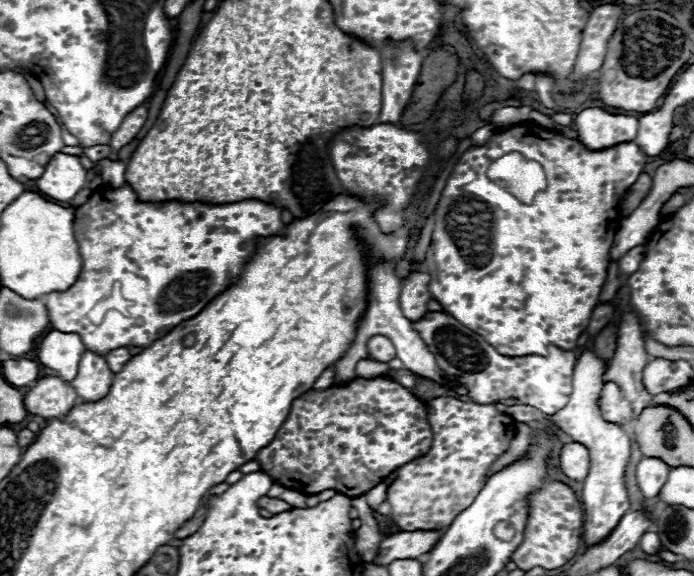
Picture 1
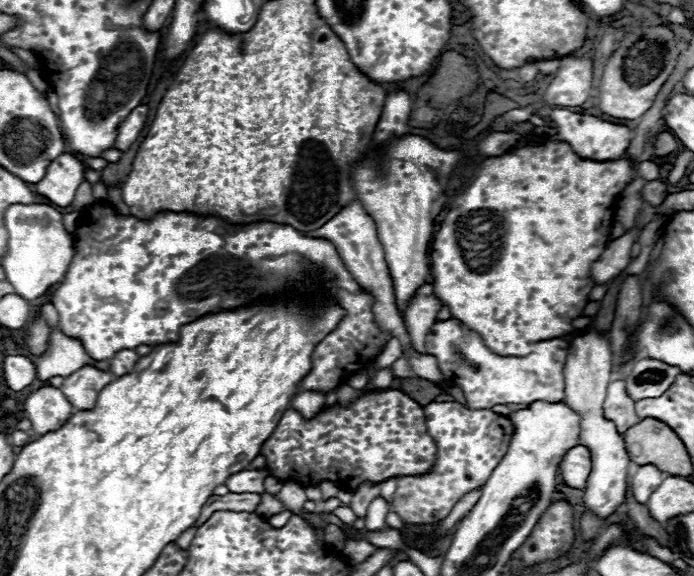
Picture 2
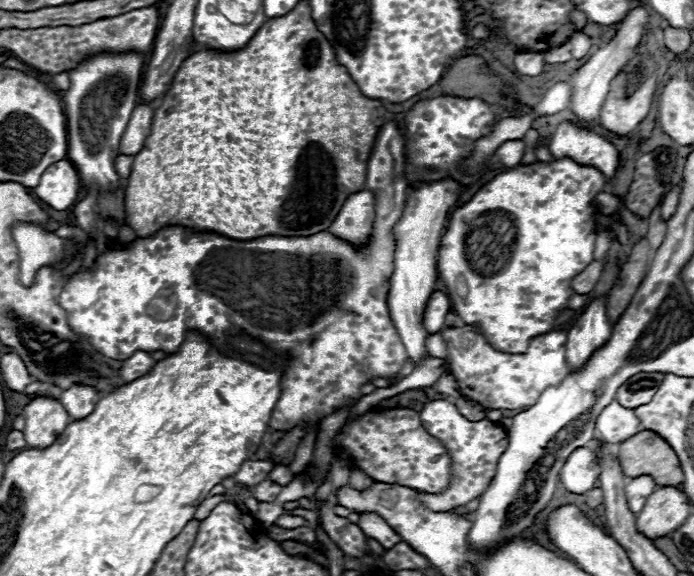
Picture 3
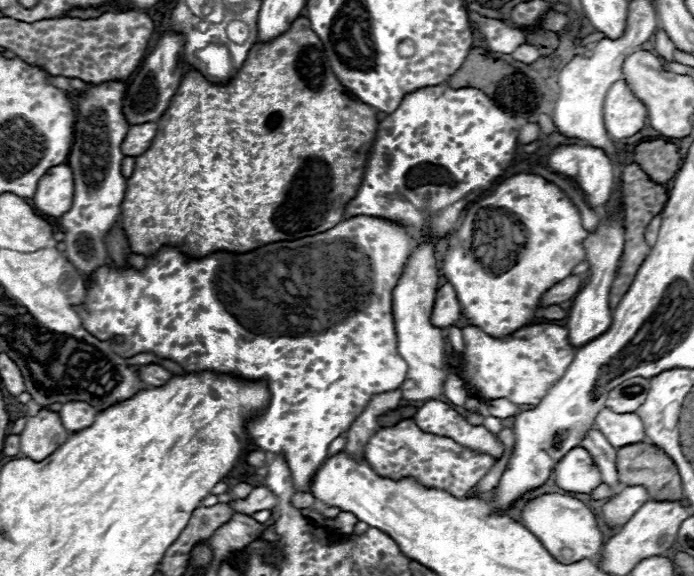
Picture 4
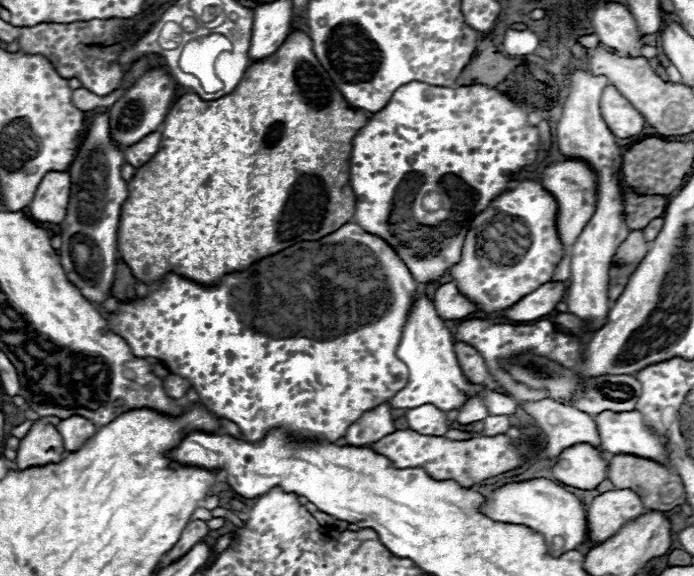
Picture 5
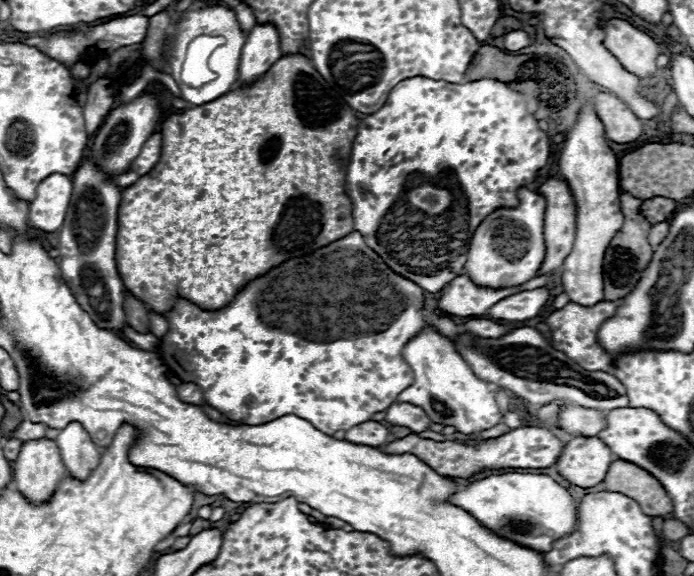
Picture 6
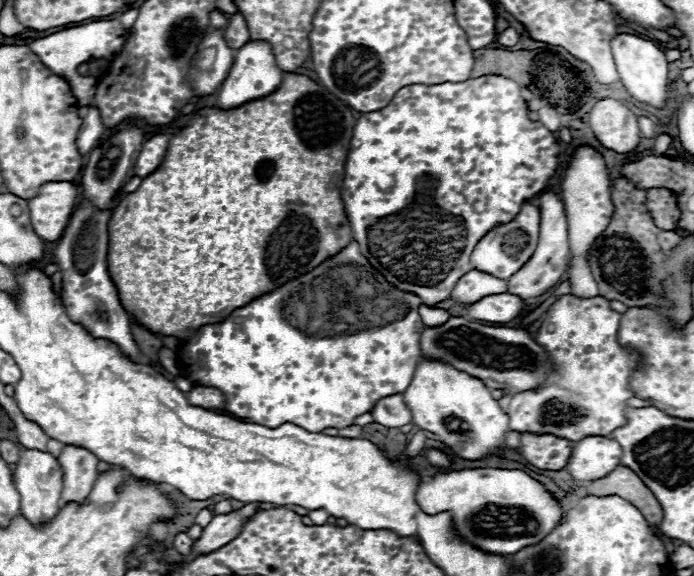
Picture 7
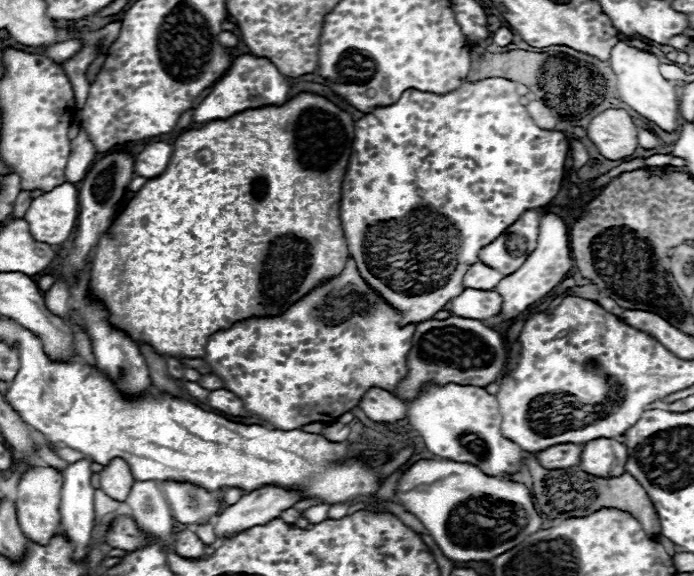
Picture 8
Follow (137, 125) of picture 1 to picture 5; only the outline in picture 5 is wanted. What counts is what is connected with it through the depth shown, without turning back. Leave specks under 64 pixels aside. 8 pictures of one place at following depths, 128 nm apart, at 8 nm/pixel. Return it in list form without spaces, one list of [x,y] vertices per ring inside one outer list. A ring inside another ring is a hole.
[[[158,130],[150,132],[140,142],[136,142],[136,144],[132,144],[132,146],[128,146],[124,150],[124,160],[128,164],[132,164],[134,168],[140,168],[144,162],[148,162],[158,152],[160,140],[162,140],[162,134]]]

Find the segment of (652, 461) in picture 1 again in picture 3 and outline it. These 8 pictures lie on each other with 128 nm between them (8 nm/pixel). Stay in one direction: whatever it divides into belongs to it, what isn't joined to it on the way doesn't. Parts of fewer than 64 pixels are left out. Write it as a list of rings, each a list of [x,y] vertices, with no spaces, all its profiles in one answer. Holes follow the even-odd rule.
[[[638,476],[628,480],[626,484],[626,500],[628,500],[628,508],[632,508],[634,514],[638,514],[644,508],[646,498],[656,490],[656,482],[652,476]]]

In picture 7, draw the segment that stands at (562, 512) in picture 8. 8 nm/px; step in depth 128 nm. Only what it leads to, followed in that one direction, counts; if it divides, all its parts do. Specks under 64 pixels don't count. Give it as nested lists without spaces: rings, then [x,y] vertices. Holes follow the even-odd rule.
[[[616,466],[616,470],[612,470],[606,478],[594,480],[594,482],[586,482],[586,494],[590,496],[620,496],[624,500],[628,500],[630,504],[634,504],[636,508],[640,508],[640,512],[644,514],[644,518],[648,520],[650,526],[656,526],[662,522],[664,512],[660,502],[656,500],[656,496],[652,494],[652,490],[640,480],[640,476],[636,472],[632,472],[626,466]]]

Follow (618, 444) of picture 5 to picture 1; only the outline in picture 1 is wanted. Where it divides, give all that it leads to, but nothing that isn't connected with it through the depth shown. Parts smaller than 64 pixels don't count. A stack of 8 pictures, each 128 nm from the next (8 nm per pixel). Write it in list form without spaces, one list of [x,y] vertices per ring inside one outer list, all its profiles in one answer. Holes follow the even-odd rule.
[[[614,382],[604,384],[602,394],[600,394],[600,410],[602,410],[602,418],[608,422],[624,424],[632,418],[632,408],[624,400],[618,384],[614,384]]]

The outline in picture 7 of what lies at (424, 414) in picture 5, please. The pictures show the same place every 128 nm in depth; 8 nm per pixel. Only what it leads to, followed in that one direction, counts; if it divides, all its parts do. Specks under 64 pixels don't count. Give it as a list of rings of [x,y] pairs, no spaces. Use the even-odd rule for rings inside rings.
[[[388,396],[388,398],[380,400],[370,414],[374,416],[374,422],[378,422],[386,428],[400,428],[400,426],[412,422],[412,412],[404,404],[402,396]]]

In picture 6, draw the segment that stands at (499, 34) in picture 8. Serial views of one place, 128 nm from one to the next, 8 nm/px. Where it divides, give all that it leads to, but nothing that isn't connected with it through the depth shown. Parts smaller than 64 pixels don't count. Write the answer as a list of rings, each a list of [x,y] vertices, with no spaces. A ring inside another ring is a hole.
[[[512,30],[512,32],[508,32],[504,36],[504,48],[506,50],[514,52],[514,50],[522,50],[526,46],[530,46],[530,36],[526,32],[522,32],[522,30]]]

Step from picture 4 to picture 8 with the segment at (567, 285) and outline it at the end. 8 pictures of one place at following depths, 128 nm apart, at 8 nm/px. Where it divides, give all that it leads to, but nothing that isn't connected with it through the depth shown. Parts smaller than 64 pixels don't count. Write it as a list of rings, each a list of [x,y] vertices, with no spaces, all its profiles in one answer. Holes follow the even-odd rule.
[[[466,288],[460,296],[452,300],[452,314],[472,320],[488,320],[500,314],[502,296],[498,292],[476,292]]]

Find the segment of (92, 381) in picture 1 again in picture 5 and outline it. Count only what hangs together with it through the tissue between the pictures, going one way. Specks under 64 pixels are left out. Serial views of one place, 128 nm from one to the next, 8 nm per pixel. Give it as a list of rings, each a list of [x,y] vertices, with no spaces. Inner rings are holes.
[[[72,414],[58,424],[58,432],[64,440],[66,452],[74,452],[76,448],[80,448],[80,444],[84,444],[84,440],[88,440],[88,436],[92,436],[96,430],[98,428],[92,424],[92,420],[78,414]]]

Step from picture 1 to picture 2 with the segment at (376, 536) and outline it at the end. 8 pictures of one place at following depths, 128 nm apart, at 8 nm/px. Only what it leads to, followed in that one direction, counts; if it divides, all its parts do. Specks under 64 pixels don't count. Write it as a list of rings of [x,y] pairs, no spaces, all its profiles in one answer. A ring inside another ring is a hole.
[[[362,484],[354,494],[352,494],[352,502],[348,504],[354,514],[358,518],[364,518],[366,516],[366,510],[368,510],[368,504],[380,494],[380,486],[378,484]]]

